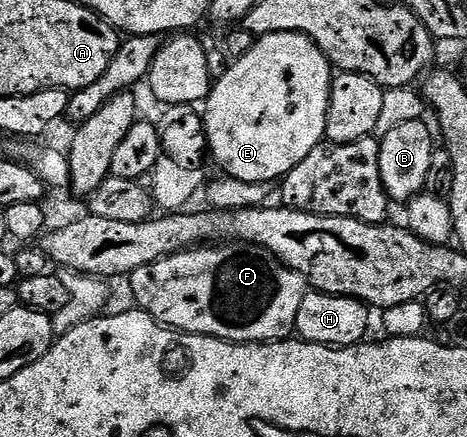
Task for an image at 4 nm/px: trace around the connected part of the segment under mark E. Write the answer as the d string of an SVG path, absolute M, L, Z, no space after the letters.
M277 32L256 37L253 48L245 56L234 59L223 78L214 79L211 95L201 117L207 135L210 157L229 178L246 182L278 183L289 171L297 168L313 148L327 137L327 113L331 99L333 67L309 36L297 32Z

